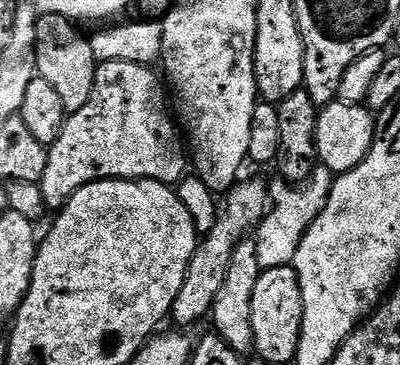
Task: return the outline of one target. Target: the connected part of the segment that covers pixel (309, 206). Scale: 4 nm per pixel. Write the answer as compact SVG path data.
M319 166L314 169L310 179L301 186L291 186L281 178L275 181L270 184L270 212L262 220L253 237L256 254L260 257L260 266L263 270L293 265L302 235L306 233L308 226L312 226L312 222L322 212L330 196L332 176L325 167Z

